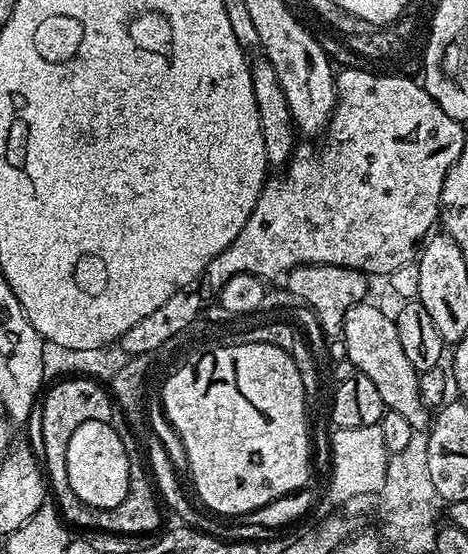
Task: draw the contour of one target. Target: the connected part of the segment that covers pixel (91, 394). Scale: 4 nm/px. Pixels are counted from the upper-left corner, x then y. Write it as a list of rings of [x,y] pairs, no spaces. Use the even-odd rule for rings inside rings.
[[[79,376],[53,381],[43,391],[42,401],[38,406],[38,412],[42,416],[42,444],[38,450],[42,455],[42,469],[46,475],[47,485],[53,495],[56,493],[54,505],[69,527],[78,526],[84,532],[102,532],[104,522],[100,522],[100,518],[108,518],[108,511],[94,508],[78,500],[78,496],[74,496],[74,488],[70,488],[66,476],[66,448],[70,444],[70,436],[74,428],[78,428],[80,422],[86,420],[112,422],[114,418],[112,410],[114,414],[114,399],[111,393],[99,381]],[[88,518],[96,518],[96,522],[88,522]]]

